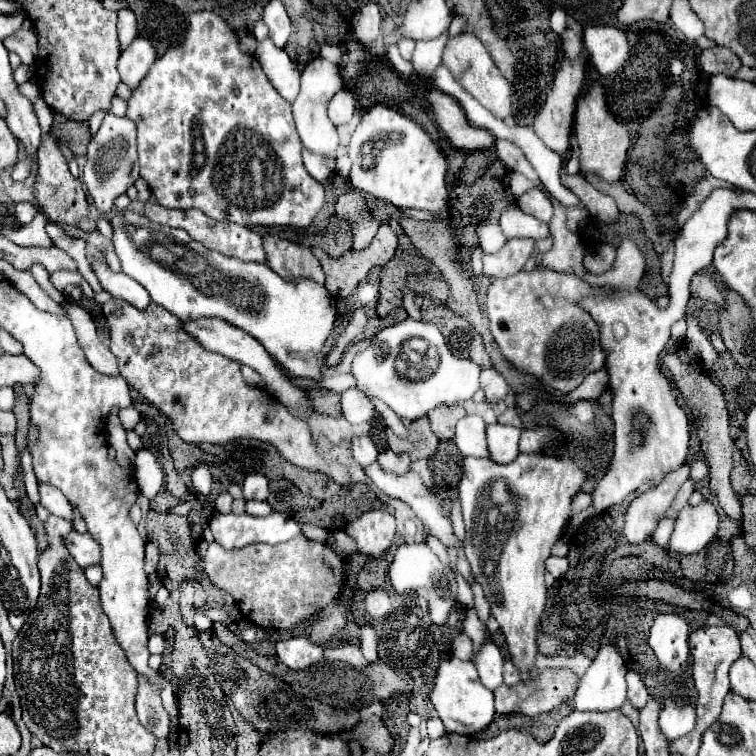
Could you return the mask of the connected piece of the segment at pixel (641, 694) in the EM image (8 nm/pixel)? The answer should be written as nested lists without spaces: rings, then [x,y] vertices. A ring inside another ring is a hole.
[[[628,671],[626,681],[628,681],[628,701],[632,703],[632,707],[636,707],[640,711],[648,703],[648,697],[650,697],[648,689],[636,671]]]

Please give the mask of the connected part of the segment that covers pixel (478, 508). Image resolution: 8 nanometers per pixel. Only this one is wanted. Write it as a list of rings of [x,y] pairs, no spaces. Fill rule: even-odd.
[[[520,453],[512,463],[498,465],[490,459],[482,457],[464,457],[462,459],[462,479],[458,485],[458,497],[466,523],[466,539],[464,539],[464,555],[472,567],[476,581],[482,585],[484,595],[492,607],[492,615],[500,623],[500,629],[506,637],[508,651],[512,663],[518,667],[522,681],[530,681],[536,667],[538,655],[538,629],[540,617],[546,605],[546,585],[544,585],[544,559],[550,557],[552,545],[564,533],[568,519],[572,515],[572,499],[580,493],[580,487],[588,479],[588,473],[572,459],[572,457],[556,457],[556,455],[526,455]],[[496,481],[504,483],[506,491],[492,493]]]

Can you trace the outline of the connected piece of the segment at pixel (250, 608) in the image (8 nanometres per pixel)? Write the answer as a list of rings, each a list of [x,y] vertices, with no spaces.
[[[304,535],[278,545],[256,543],[232,551],[224,549],[220,543],[210,543],[206,555],[198,563],[198,571],[204,573],[214,587],[232,595],[242,617],[258,627],[302,627],[314,643],[330,643],[342,639],[342,629],[348,625],[348,609],[338,603],[346,559],[328,543],[318,543]]]

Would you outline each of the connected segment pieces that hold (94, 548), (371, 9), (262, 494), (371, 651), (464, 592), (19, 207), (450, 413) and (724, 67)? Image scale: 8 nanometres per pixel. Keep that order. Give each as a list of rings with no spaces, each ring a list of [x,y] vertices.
[[[70,531],[68,537],[64,537],[64,547],[72,555],[72,559],[80,567],[88,567],[94,563],[100,563],[100,545],[94,543],[94,539],[88,533]]]
[[[372,1],[362,3],[360,9],[356,11],[354,19],[352,19],[352,27],[354,27],[354,33],[356,33],[358,41],[362,45],[374,43],[380,35],[380,23],[382,23],[380,5],[372,3]]]
[[[262,473],[246,475],[242,489],[244,489],[244,499],[264,501],[268,497],[268,479]]]
[[[364,625],[364,627],[362,627],[360,641],[362,641],[362,653],[364,653],[366,661],[368,661],[368,663],[374,663],[374,661],[378,659],[378,651],[376,651],[378,637],[376,637],[376,631],[374,631],[372,625]]]
[[[458,577],[458,601],[466,607],[472,607],[474,605],[474,599],[472,599],[472,589],[470,585],[466,583],[466,579]]]
[[[20,201],[20,203],[16,203],[16,219],[20,221],[20,225],[28,225],[32,219],[34,219],[34,215],[38,213],[38,207],[34,205],[34,203],[30,203],[30,201]]]
[[[438,407],[434,411],[428,413],[428,419],[432,423],[434,433],[440,439],[452,439],[454,437],[454,423],[462,417],[462,409],[454,409],[454,407]]]
[[[712,47],[712,49],[704,49],[698,55],[698,65],[704,73],[714,75],[714,73],[722,73],[728,77],[734,77],[736,71],[740,69],[740,59],[726,47]]]

